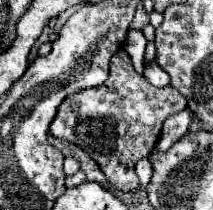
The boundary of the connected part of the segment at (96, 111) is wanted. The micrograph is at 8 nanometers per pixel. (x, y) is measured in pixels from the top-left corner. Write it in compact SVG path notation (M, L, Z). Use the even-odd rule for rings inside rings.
M118 50L110 62L110 78L98 88L80 90L68 96L60 104L58 114L50 124L50 134L74 142L86 154L90 154L116 190L132 192L140 184L134 164L156 148L162 122L184 108L186 98L182 98L180 92L176 92L172 86L162 90L152 86L144 76L136 74L128 52Z

